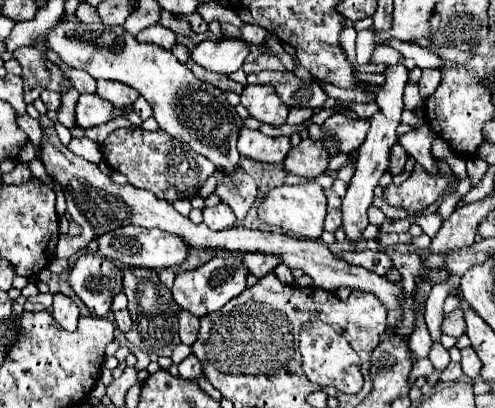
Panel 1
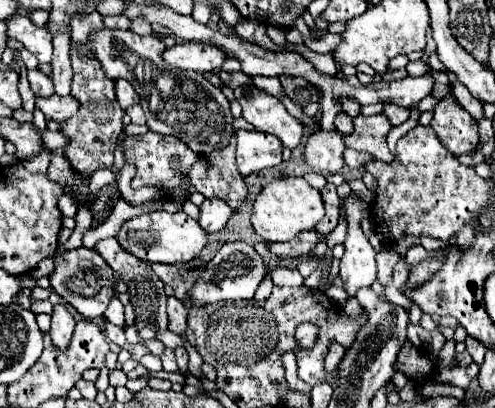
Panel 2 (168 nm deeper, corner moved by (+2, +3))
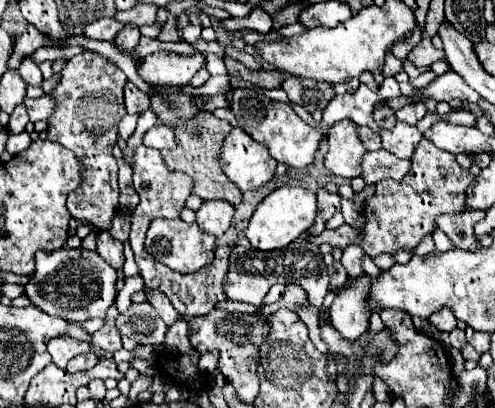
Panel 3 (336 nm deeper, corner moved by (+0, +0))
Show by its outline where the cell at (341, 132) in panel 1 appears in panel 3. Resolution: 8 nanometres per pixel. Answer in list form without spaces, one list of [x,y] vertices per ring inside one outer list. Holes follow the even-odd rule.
[[[396,122],[396,126],[392,130],[380,128],[378,134],[382,138],[382,148],[398,158],[410,158],[414,152],[414,146],[422,138],[422,134],[418,132],[416,126],[410,126],[404,122]]]

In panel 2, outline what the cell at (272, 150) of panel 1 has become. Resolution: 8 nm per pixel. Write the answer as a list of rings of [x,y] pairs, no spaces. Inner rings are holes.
[[[236,131],[236,137],[236,167],[244,177],[282,163],[282,143],[274,135],[260,131]]]

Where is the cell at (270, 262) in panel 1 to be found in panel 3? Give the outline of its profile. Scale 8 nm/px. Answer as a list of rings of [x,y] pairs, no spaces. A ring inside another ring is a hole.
[[[422,136],[420,144],[416,144],[414,148],[410,162],[412,166],[400,182],[386,178],[376,184],[376,194],[364,208],[364,240],[348,224],[342,224],[338,230],[324,230],[320,236],[306,235],[306,240],[318,246],[330,244],[332,248],[340,250],[350,244],[358,244],[370,258],[374,258],[384,252],[394,254],[398,250],[414,250],[426,236],[434,234],[438,216],[464,212],[464,196],[474,180],[474,174],[458,166],[454,154],[436,148],[430,140]]]

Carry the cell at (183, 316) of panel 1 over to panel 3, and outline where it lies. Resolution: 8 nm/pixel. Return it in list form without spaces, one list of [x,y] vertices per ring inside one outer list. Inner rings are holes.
[[[146,290],[146,294],[152,294],[150,298],[148,298],[148,302],[156,308],[156,312],[160,314],[160,318],[168,324],[168,326],[172,326],[174,322],[178,322],[182,316],[174,310],[174,306],[170,304],[170,300],[162,294],[162,292],[158,292],[158,290]]]

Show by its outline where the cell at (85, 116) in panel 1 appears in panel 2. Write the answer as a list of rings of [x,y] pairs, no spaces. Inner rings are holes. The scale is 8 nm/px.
[[[50,95],[50,97],[36,97],[36,109],[40,109],[48,119],[52,121],[66,121],[66,117],[74,115],[78,109],[78,103],[68,95]]]

